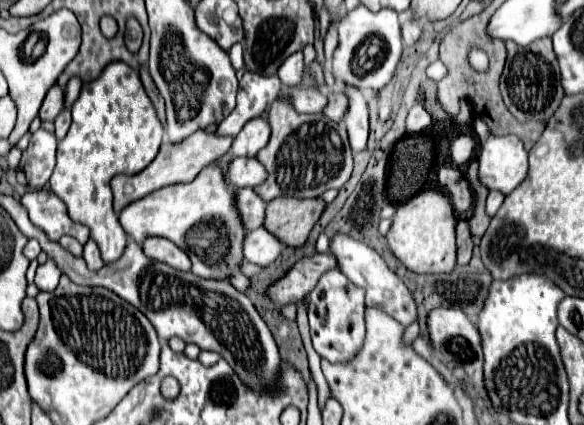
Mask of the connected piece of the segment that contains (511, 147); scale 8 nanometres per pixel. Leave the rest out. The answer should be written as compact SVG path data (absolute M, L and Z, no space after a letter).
M480 118L474 122L474 131L481 144L481 154L479 154L479 180L481 180L481 184L487 190L499 190L501 194L509 194L511 190L515 190L523 182L523 176L527 176L527 150L523 148L521 140L513 134L507 134L507 136L489 134L487 125Z

